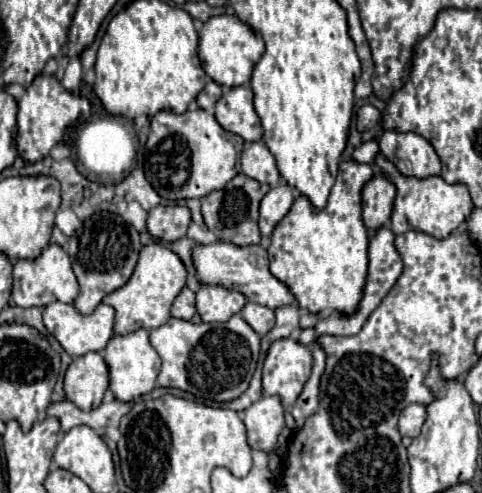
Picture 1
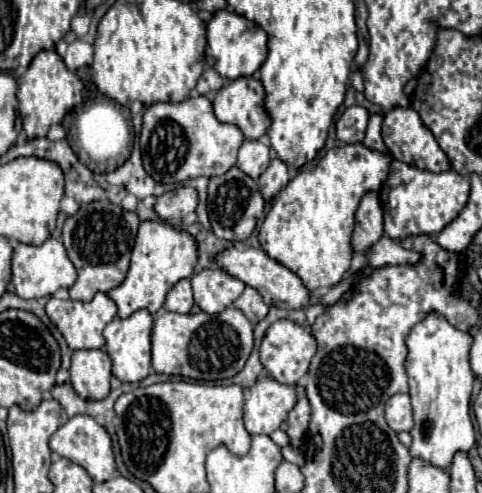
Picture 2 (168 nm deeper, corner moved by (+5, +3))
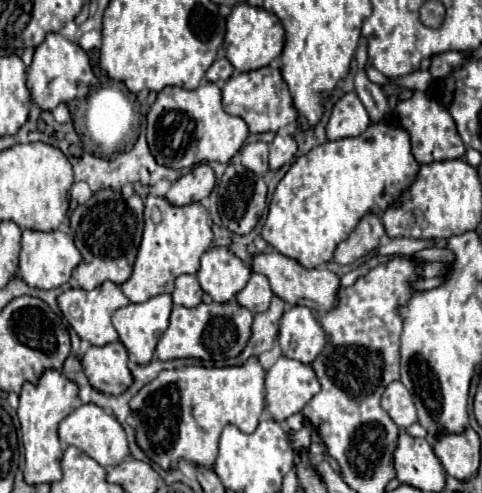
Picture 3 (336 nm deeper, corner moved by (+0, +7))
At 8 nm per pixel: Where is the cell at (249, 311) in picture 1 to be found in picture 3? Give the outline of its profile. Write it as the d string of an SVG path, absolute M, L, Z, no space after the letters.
M252 274L246 288L236 294L236 300L244 308L248 308L252 314L266 312L270 306L270 300L272 300L272 290L270 290L268 278L262 274Z

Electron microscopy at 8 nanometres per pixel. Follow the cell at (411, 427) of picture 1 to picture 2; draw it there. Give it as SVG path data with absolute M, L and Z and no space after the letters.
M395 394L385 404L385 420L395 432L413 428L413 410L409 394Z

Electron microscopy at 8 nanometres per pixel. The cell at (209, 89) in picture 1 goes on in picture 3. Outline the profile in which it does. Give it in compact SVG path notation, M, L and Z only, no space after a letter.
M220 56L220 58L208 68L206 80L208 80L208 82L226 82L226 80L232 76L232 70L234 70L234 66L232 66L224 56Z

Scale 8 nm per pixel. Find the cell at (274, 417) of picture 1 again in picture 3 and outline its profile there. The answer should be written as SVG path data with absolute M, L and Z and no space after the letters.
M280 356L266 372L264 386L264 410L276 422L284 422L292 414L300 412L312 396L320 392L320 384L312 368L298 360L288 360L286 356Z

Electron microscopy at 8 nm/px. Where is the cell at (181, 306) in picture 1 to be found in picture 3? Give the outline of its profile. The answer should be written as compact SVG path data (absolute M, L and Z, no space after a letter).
M184 274L184 276L176 278L174 292L172 292L172 302L178 304L178 306L192 308L192 306L198 306L202 302L202 294L204 292L202 292L196 276L194 274Z

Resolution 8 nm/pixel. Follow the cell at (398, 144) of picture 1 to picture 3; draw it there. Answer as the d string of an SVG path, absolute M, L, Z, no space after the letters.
M414 92L414 96L410 100L398 102L394 112L396 112L398 124L410 134L412 154L418 164L432 164L432 162L440 162L440 160L464 158L466 148L456 132L456 124L452 120L452 116L448 114L446 108L442 108L438 102L428 98L424 92Z

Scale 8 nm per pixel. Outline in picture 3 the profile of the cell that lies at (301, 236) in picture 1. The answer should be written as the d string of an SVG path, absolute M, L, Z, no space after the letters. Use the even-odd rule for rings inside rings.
M388 116L388 120L384 120L384 122L380 122L380 124L370 124L368 130L366 130L362 136L356 136L356 138L342 138L342 140L336 140L336 142L324 142L324 144L312 148L308 154L300 156L300 158L292 164L292 168L286 172L286 176L280 180L280 184L276 186L276 192L274 192L274 196L272 196L272 200L270 200L270 212L268 212L266 224L262 226L262 238L264 238L274 250L278 250L280 254L284 254L284 256L288 256L288 258L294 258L294 260L300 262L304 268L314 268L314 266L320 266L320 264L330 264L330 262L334 260L334 250L336 250L336 246L338 246L340 242L344 242L344 240L350 236L350 232L356 228L358 220L360 220L366 212L370 212L370 210L380 212L380 210L378 210L378 204L384 206L384 208L386 208L388 204L392 204L392 200L394 200L404 188L408 188L408 184L412 184L412 180L416 178L416 172L418 172L418 170L420 170L420 164L414 160L414 156L412 156L412 152L410 152L410 138L408 138L408 132L398 124L398 120L396 120L394 116ZM378 196L390 196L390 200L386 200L386 202L376 202Z

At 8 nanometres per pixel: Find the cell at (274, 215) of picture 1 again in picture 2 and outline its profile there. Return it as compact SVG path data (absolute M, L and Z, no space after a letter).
M273 158L269 168L261 174L261 178L257 180L259 190L263 194L263 198L273 198L277 196L277 192L289 182L289 172L287 172L287 164L279 158Z

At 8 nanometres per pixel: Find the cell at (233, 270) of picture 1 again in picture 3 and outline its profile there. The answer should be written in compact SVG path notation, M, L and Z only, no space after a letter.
M260 252L256 256L252 256L252 262L248 264L252 272L264 274L270 282L272 292L282 298L284 302L288 302L290 306L306 306L310 310L316 310L318 314L328 312L328 308L332 308L332 304L336 304L336 296L338 296L338 276L332 274L328 268L314 268L314 270L306 270L304 266L300 266L296 260L278 254L278 252Z

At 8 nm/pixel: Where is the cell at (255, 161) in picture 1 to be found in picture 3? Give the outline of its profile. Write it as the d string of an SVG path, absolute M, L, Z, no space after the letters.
M266 142L246 144L242 148L242 164L256 174L268 174L268 144Z

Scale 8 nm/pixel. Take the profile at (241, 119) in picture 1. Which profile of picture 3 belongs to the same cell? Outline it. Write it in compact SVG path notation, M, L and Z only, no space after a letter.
M264 66L252 72L240 72L240 74L236 72L222 88L222 106L228 114L242 118L248 124L250 134L278 132L280 128L296 124L296 108L292 104L292 96L276 66L274 68Z

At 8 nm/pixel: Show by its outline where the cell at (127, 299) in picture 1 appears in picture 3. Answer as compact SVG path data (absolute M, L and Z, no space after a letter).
M148 196L144 200L144 234L142 244L138 248L138 256L134 262L132 276L120 286L122 292L130 302L144 302L158 294L170 294L172 284L180 274L196 274L200 268L200 256L212 246L212 230L208 222L208 210L202 204L188 204L188 206L170 206L164 198Z

